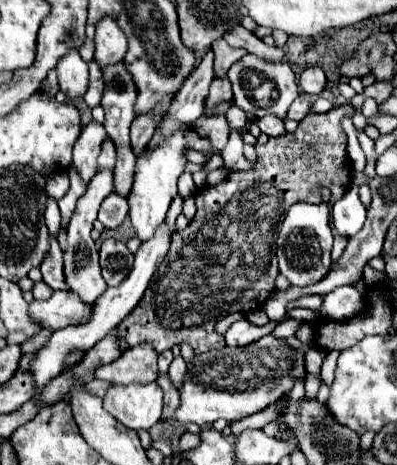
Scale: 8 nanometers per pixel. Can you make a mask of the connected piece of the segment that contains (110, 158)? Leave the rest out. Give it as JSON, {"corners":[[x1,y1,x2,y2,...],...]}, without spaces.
{"corners":[[105,139,105,143,101,145,101,155,97,163,99,163,99,171,115,167,115,145,109,139]]}

